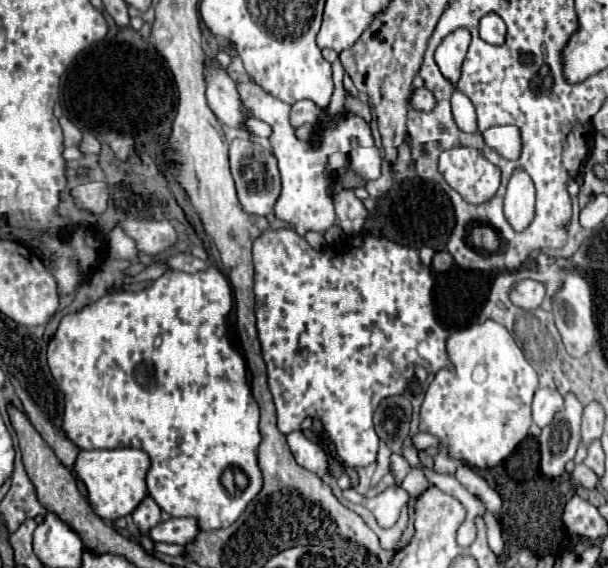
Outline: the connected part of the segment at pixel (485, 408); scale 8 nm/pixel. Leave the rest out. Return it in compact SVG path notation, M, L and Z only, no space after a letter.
M495 321L457 329L447 339L455 371L439 371L421 405L421 431L443 437L449 453L469 467L493 467L527 437L537 373L513 335Z

